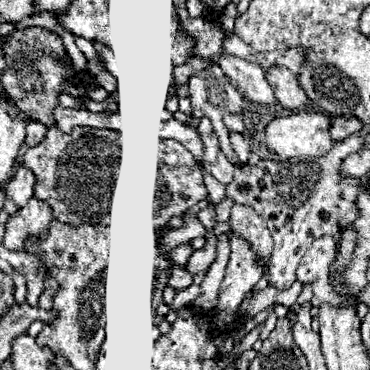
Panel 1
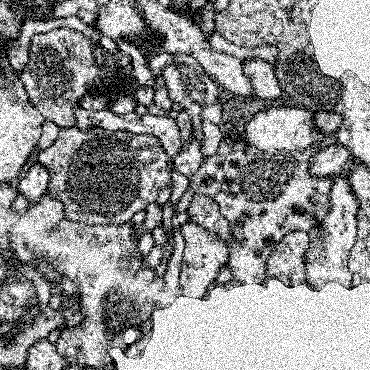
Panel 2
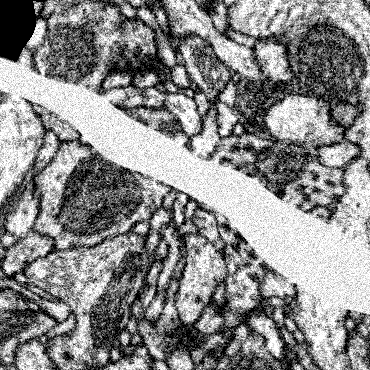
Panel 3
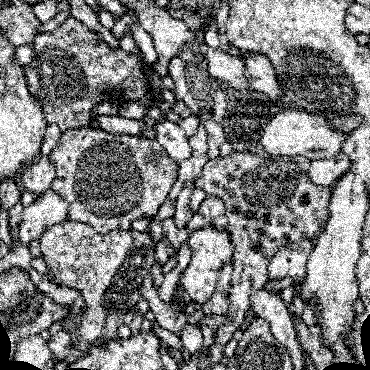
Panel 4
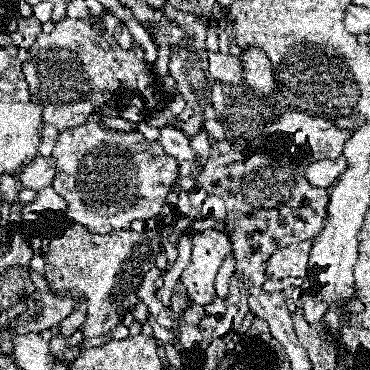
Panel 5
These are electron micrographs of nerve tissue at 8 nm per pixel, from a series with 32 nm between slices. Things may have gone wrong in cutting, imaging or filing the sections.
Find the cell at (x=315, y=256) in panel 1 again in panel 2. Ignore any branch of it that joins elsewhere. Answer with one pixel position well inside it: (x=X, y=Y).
(x=289, y=260)

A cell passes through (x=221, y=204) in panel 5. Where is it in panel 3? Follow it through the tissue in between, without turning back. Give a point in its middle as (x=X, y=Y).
(x=206, y=222)

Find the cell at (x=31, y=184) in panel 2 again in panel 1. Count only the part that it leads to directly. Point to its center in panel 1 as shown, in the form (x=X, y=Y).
(x=20, y=189)

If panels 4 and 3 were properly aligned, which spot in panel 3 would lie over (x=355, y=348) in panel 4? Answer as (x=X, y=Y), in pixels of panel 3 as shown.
(x=347, y=363)

